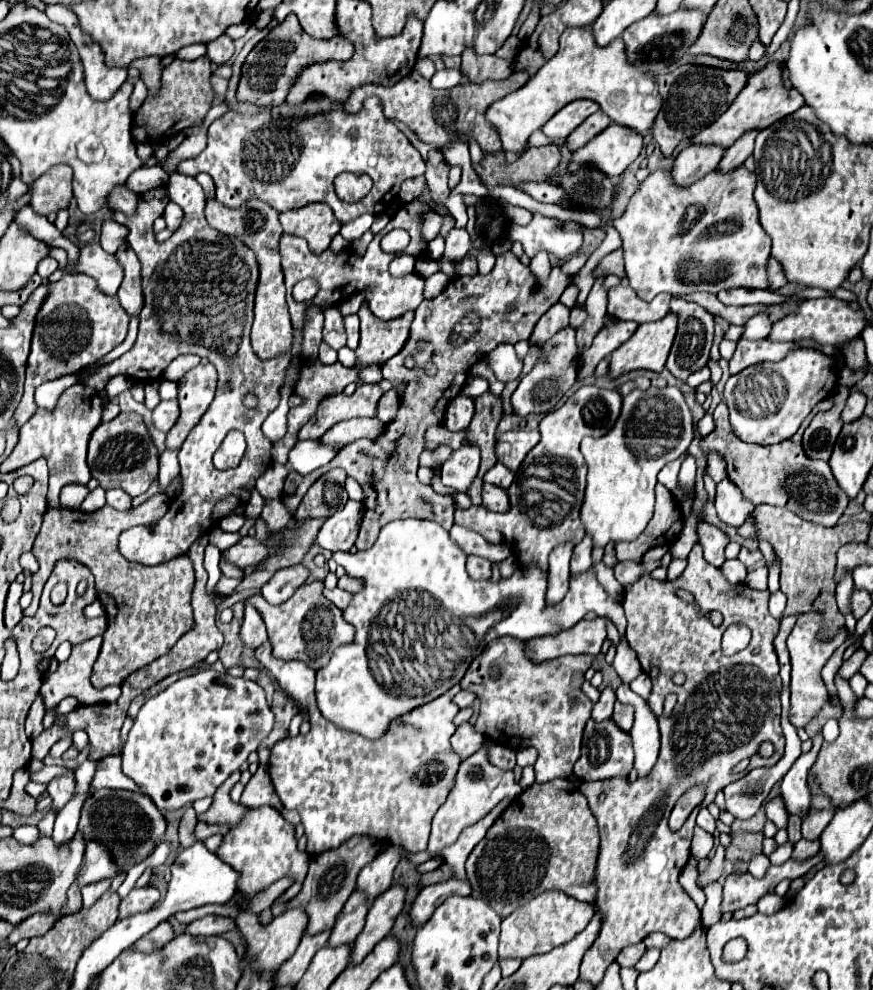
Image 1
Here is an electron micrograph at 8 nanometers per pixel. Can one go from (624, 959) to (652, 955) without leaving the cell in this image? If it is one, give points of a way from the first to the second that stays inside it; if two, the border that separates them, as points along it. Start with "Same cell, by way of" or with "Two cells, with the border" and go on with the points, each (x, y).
Two cells, with the border (634, 968), (635, 965), (639, 962), (639, 959), (643, 957), (647, 949)

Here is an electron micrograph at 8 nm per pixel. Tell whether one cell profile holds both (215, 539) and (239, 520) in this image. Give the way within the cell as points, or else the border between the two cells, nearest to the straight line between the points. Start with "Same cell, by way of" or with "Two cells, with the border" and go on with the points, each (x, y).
Two cells, with the border (217, 525), (220, 527), (222, 531), (225, 531), (226, 533), (238, 532)

